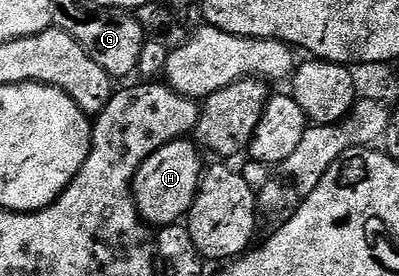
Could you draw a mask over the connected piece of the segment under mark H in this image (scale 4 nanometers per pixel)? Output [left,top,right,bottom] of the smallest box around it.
[133,139,202,225]

